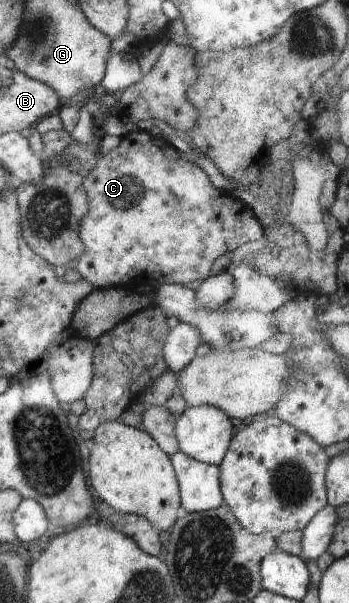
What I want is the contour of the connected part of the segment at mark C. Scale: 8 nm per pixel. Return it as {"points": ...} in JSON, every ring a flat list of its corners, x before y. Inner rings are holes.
{"points":[[146,131,127,133,121,142,100,156,97,165,83,181,89,210,81,220,79,235,87,249,78,259,78,273,94,288,141,289,152,284,194,283,196,279,209,277,212,263,218,255,234,251,248,241,256,241,262,235,250,208,239,199,218,191,198,164,182,159,182,153,164,137,152,136]]}

